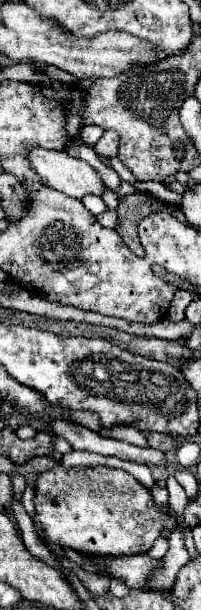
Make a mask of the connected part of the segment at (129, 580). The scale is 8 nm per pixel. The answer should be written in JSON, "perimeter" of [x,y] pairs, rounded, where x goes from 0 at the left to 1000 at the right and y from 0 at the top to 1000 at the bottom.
{"perimeter":[[[741,910],[701,913],[542,913],[552,946],[612,949],[652,966],[731,966],[731,939],[791,920],[751,916]]]}

